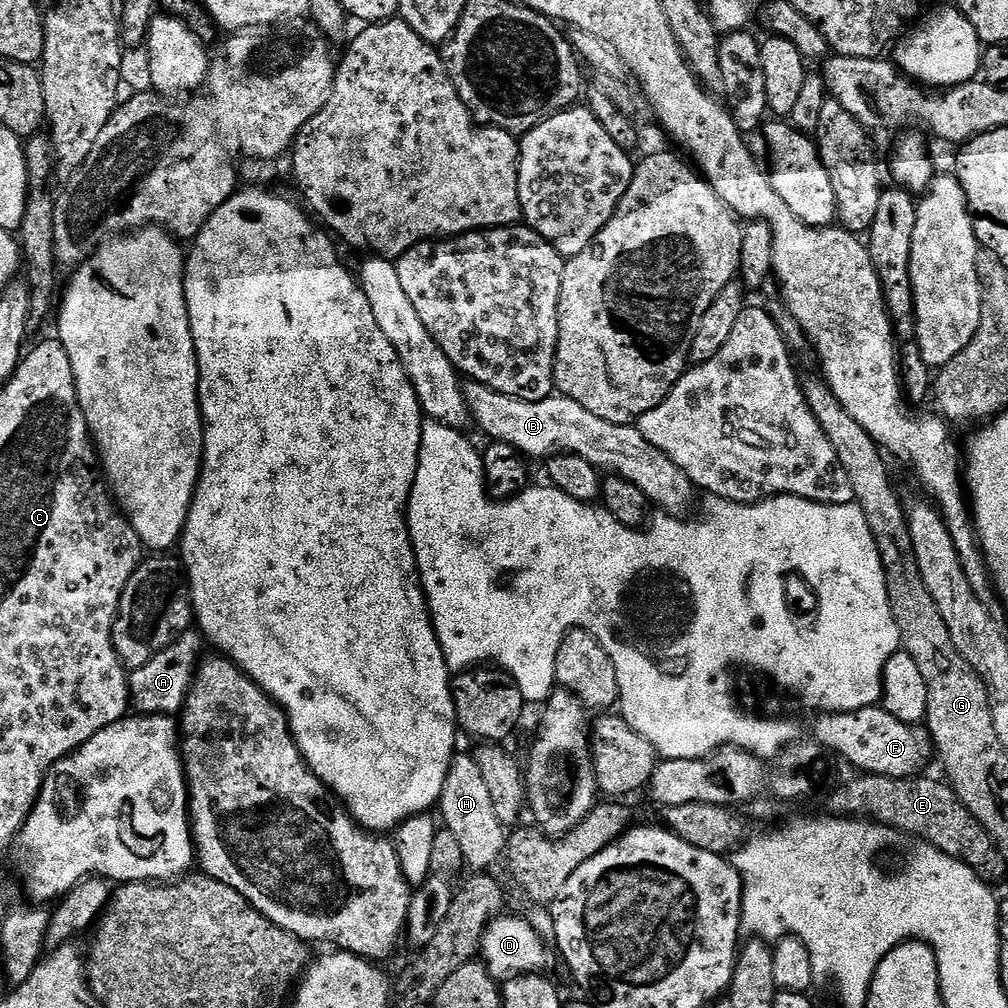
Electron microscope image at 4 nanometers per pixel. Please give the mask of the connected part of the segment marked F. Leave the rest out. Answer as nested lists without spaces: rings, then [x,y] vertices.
[[[883,706],[863,708],[857,712],[826,712],[817,717],[812,724],[811,739],[821,749],[837,752],[846,763],[853,764],[856,770],[869,776],[915,778],[925,771],[928,759],[933,759],[932,738],[927,727],[902,722]]]

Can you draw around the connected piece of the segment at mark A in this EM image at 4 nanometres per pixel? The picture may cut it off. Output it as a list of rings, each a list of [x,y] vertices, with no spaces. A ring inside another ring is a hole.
[[[189,630],[173,640],[170,646],[166,646],[166,650],[154,654],[154,658],[146,662],[146,666],[131,669],[128,672],[128,698],[131,707],[141,716],[175,717],[183,709],[184,700],[192,688],[203,648],[206,648],[203,635],[199,631]]]

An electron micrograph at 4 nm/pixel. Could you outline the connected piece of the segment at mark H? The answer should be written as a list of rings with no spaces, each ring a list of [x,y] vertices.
[[[457,753],[447,772],[446,783],[442,788],[438,814],[443,827],[461,843],[463,858],[467,867],[473,871],[486,872],[507,849],[507,829],[503,828],[494,815],[494,804],[490,799],[490,790],[483,781],[482,770],[479,769],[473,755]]]

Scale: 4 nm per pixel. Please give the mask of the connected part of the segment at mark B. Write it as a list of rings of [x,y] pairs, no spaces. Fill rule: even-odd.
[[[468,382],[463,385],[465,404],[472,416],[472,424],[480,427],[492,442],[506,442],[525,457],[567,454],[580,456],[597,470],[621,476],[646,494],[661,513],[673,518],[683,517],[692,508],[692,479],[662,450],[650,446],[642,438],[639,427],[631,424],[611,424],[594,418],[590,410],[582,410],[578,402],[559,394],[538,402],[522,402],[513,396],[498,394],[490,386]]]

